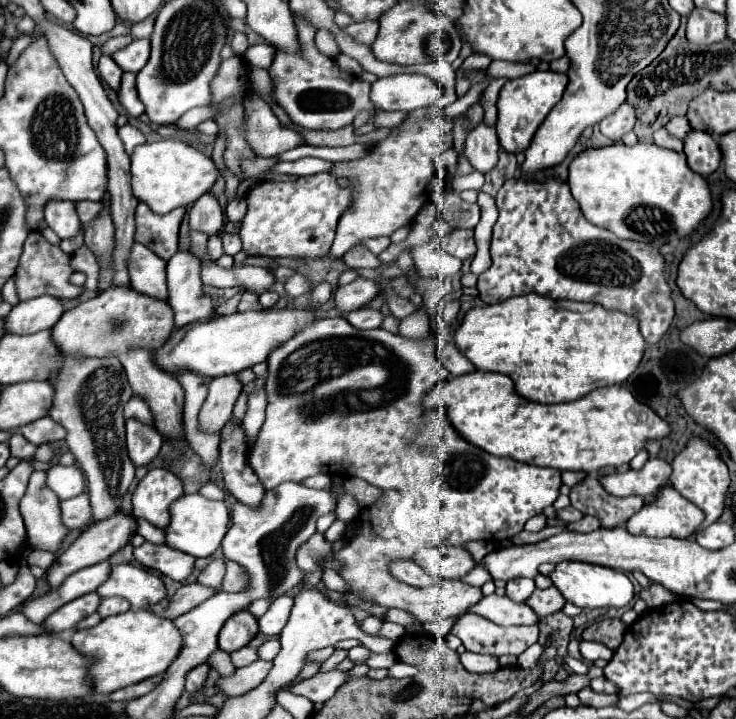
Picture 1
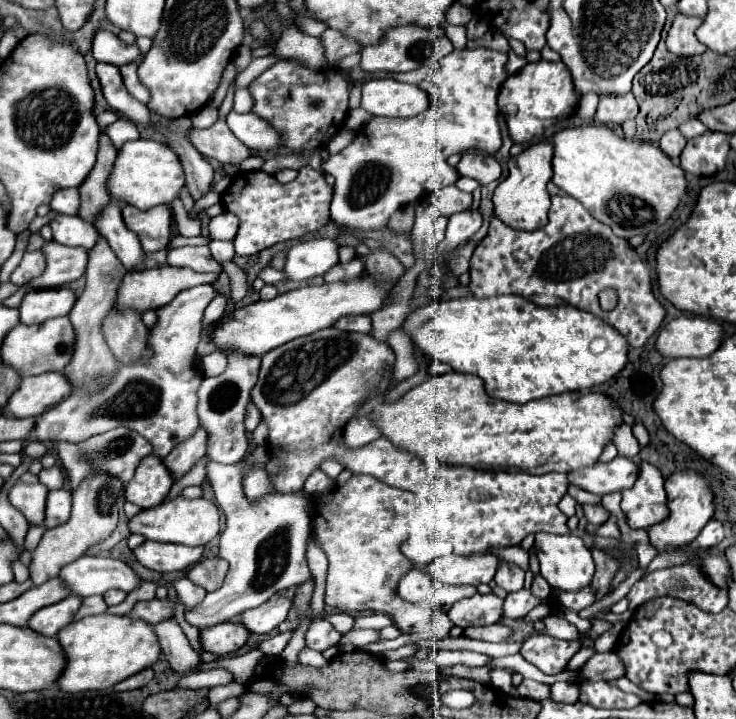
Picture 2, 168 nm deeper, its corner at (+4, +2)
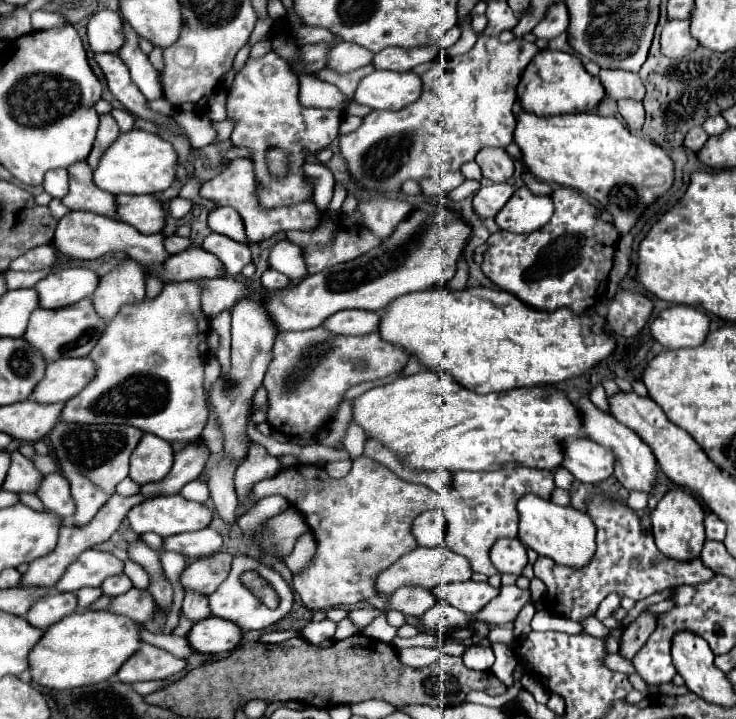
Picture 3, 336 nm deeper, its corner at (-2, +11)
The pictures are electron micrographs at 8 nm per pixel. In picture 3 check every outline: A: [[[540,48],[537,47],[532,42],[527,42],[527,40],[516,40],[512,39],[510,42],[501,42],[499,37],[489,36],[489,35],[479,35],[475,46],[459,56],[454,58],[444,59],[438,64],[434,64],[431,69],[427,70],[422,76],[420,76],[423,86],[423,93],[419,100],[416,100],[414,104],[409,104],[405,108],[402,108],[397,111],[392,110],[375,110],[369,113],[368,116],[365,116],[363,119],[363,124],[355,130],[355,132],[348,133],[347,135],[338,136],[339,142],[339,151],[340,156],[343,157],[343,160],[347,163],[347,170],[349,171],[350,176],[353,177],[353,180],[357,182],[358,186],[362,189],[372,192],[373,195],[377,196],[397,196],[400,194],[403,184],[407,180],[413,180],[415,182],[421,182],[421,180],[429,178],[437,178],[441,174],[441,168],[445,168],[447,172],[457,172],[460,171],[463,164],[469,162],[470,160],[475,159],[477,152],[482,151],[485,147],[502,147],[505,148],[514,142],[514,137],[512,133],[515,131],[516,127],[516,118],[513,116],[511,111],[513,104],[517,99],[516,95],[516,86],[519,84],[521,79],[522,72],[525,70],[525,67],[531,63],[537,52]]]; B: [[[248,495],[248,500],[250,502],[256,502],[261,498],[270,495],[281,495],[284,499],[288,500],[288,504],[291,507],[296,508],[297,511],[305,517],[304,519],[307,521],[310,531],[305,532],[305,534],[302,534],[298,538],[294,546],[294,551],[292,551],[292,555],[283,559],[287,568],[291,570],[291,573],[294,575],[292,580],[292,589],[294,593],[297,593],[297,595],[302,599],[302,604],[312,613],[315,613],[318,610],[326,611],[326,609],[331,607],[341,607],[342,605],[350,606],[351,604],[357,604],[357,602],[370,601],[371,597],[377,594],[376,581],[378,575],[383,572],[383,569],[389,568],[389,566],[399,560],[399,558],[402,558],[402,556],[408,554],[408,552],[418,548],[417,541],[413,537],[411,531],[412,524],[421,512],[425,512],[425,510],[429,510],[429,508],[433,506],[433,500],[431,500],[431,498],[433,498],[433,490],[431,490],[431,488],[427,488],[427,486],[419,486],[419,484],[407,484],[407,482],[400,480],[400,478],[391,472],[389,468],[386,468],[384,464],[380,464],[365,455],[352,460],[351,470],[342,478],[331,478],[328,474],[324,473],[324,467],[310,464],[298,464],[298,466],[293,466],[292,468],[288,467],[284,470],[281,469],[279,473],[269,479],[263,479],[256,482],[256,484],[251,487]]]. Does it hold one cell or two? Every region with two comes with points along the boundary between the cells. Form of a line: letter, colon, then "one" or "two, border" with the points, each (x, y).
A: one
B: two, border (310, 531), (316, 543), (316, 553), (312, 562), (305, 569), (294, 575)

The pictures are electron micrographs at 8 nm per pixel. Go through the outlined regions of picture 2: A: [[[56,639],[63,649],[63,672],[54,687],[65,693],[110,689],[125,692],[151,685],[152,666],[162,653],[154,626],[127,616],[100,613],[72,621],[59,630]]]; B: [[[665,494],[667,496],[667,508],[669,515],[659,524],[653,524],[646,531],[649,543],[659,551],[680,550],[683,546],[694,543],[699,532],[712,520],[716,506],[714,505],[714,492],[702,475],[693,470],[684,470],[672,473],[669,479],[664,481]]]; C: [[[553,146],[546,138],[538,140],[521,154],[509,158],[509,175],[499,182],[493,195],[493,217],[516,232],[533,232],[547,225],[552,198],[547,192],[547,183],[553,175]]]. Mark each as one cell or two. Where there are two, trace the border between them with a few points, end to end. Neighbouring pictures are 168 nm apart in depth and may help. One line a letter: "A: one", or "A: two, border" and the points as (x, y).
A: two, border (151, 667), (142, 668), (138, 672), (119, 680), (111, 687)
B: one
C: one

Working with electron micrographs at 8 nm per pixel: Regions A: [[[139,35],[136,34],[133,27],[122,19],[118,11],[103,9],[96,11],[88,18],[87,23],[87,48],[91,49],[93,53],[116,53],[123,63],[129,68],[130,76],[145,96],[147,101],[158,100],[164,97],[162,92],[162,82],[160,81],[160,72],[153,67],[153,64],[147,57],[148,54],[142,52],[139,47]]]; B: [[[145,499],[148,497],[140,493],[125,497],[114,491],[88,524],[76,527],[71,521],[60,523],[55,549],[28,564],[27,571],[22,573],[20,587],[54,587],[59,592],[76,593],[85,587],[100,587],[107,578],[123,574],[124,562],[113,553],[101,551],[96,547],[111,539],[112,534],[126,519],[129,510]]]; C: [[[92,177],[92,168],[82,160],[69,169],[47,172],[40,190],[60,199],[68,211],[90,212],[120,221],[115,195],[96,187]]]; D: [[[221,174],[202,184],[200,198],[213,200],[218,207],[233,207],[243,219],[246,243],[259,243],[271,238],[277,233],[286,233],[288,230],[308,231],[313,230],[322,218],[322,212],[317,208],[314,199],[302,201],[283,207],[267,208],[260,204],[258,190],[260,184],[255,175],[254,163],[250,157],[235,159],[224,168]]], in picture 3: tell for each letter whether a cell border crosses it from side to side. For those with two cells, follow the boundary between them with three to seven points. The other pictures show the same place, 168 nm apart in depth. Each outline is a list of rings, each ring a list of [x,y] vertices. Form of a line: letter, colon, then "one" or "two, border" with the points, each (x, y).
A: two, border (124, 21), (124, 40), (116, 53)
B: two, border (95, 548), (85, 549), (64, 570), (54, 586)
C: two, border (68, 169), (68, 192), (60, 199)
D: one

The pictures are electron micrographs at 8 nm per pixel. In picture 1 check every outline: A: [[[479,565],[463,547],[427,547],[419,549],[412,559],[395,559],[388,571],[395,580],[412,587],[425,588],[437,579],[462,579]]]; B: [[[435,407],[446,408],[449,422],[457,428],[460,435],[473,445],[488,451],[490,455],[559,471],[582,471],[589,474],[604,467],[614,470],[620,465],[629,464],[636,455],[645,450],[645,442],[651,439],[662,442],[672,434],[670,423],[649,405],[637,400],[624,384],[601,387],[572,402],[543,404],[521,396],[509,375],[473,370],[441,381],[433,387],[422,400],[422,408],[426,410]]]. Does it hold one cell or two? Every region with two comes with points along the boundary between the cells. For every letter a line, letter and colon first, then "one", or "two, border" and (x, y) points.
A: two, border (412, 560), (424, 570), (436, 579)
B: one

